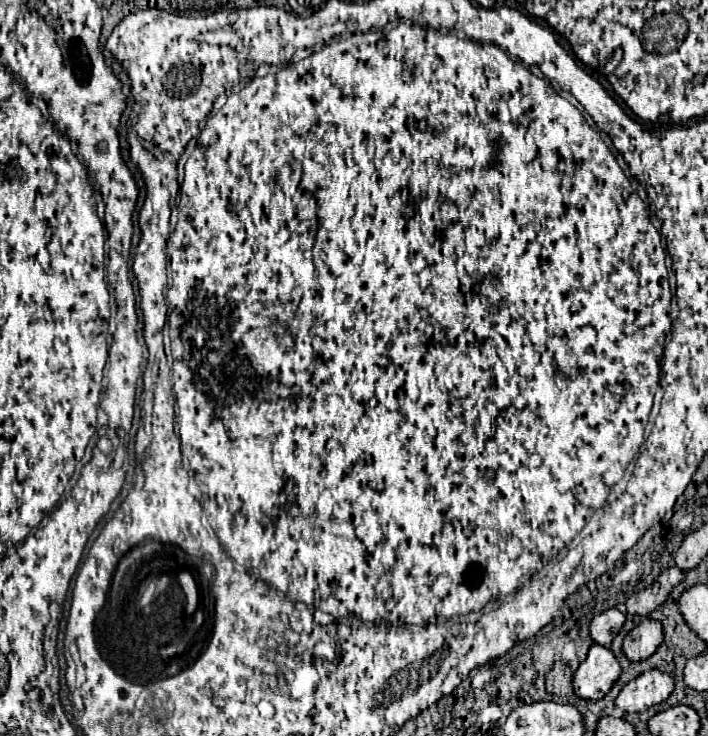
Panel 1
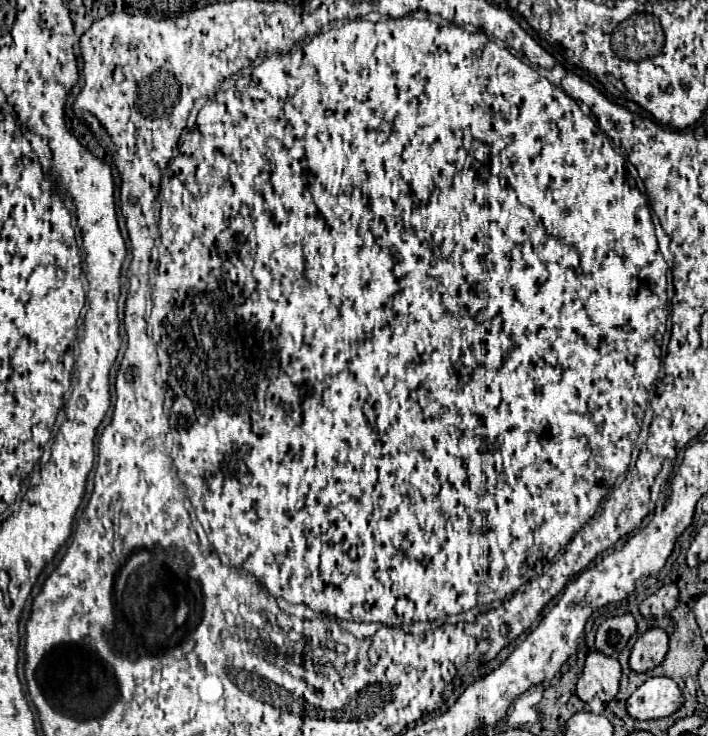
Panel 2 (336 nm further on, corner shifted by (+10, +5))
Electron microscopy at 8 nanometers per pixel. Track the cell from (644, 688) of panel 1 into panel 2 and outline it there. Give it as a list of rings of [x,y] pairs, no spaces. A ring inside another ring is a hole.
[[[670,677],[646,679],[626,701],[626,709],[634,719],[660,719],[672,715],[684,697]]]

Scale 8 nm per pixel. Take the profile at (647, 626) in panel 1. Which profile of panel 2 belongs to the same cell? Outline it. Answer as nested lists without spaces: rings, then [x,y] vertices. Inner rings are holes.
[[[648,629],[640,639],[634,643],[632,653],[630,653],[630,667],[636,673],[650,671],[658,667],[668,651],[668,635],[664,629]]]

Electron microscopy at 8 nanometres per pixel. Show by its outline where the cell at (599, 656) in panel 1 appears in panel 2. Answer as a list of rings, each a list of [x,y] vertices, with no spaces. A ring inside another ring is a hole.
[[[592,651],[586,657],[584,671],[576,683],[576,695],[586,703],[594,697],[606,703],[616,697],[618,681],[620,681],[620,663],[614,657],[600,655],[600,651]]]

